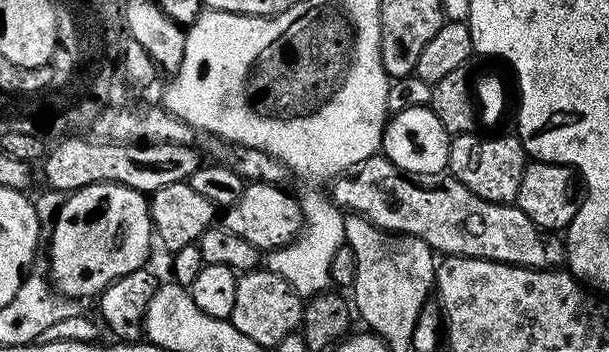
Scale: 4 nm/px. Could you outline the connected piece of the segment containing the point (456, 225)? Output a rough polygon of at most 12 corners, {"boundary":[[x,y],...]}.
{"boundary":[[375,154],[333,177],[339,208],[438,254],[557,269],[517,203]]}

